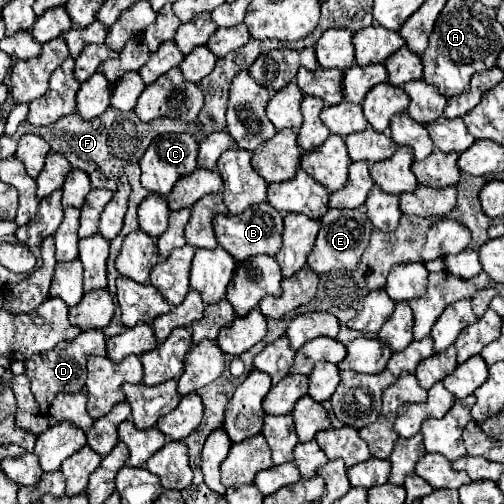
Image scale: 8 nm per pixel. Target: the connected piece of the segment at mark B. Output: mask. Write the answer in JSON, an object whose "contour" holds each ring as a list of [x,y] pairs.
{"contour":[[[262,202],[258,206],[248,208],[246,212],[234,216],[234,214],[218,214],[212,224],[214,224],[214,232],[218,238],[218,244],[230,252],[234,256],[234,260],[246,260],[258,254],[268,254],[268,256],[276,256],[276,252],[280,252],[280,244],[282,244],[282,214],[272,208],[270,204]]]}

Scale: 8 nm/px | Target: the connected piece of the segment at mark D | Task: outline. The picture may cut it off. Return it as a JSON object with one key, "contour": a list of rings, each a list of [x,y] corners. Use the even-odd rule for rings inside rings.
{"contour":[[[86,330],[80,332],[74,340],[70,342],[60,342],[56,348],[36,354],[30,360],[26,360],[26,376],[32,382],[32,394],[36,396],[36,400],[40,400],[40,404],[46,404],[48,400],[52,400],[52,396],[60,394],[60,392],[80,392],[84,390],[84,380],[88,376],[86,370],[86,362],[88,356],[106,356],[106,338],[102,334],[102,330]]]}

